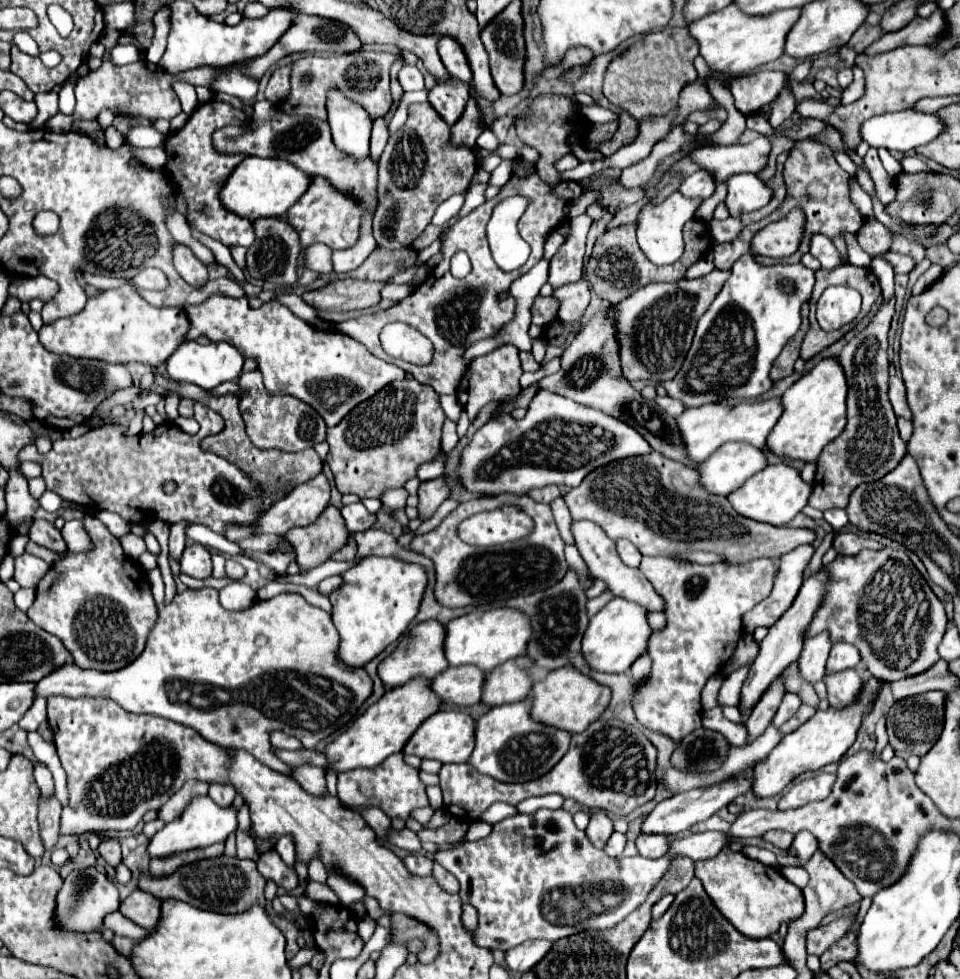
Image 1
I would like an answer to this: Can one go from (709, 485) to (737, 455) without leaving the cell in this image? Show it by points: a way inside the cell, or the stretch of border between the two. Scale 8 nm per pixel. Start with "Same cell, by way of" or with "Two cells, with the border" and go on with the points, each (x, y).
Same cell, by way of (726, 476)

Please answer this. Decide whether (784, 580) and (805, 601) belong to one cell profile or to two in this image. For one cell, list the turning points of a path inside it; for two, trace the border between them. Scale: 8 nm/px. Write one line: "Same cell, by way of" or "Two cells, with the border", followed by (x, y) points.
Two cells, with the border (769, 628), (781, 618), (781, 615), (785, 614), (785, 611), (789, 610), (804, 580)

